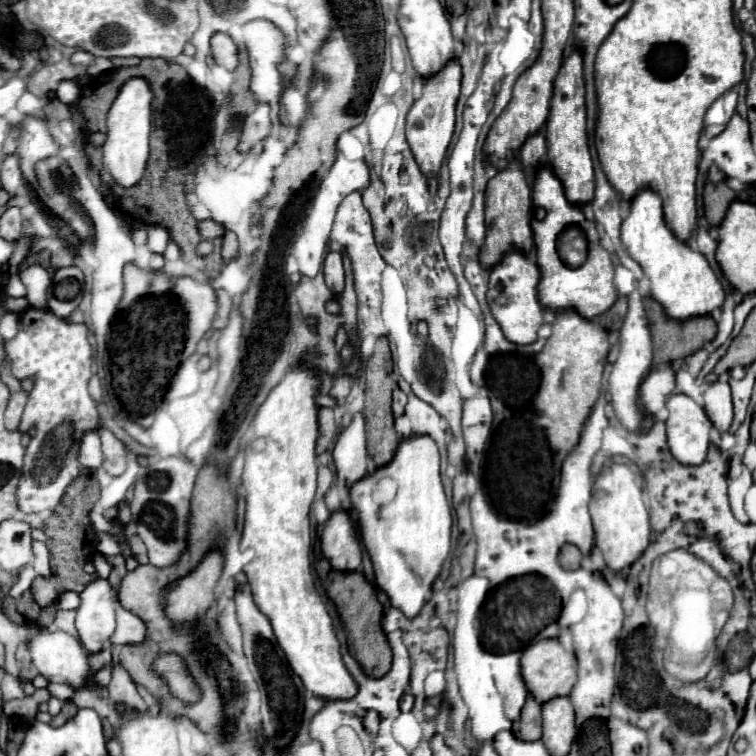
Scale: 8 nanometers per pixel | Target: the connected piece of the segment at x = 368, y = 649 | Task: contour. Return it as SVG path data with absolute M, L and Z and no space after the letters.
M332 570L326 580L326 594L336 604L338 614L346 626L350 654L360 662L368 676L384 676L392 666L392 650L382 630L382 604L376 598L376 590L366 582L360 570L338 572Z

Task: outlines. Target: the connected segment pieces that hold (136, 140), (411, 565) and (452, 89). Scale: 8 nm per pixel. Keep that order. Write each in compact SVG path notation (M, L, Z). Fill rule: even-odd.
M130 78L126 80L120 90L116 100L112 102L108 116L106 116L106 142L102 144L102 162L104 166L112 172L114 180L122 188L132 188L140 182L144 174L144 166L148 160L148 138L150 138L150 102L152 102L152 92L150 86L144 78Z
M414 436L402 442L390 464L378 468L372 476L366 476L352 486L352 504L358 512L362 542L370 554L378 588L388 594L390 604L402 610L406 618L418 616L430 598L432 584L442 572L446 556L450 554L452 510L440 480L440 454L436 442L430 436Z
M450 60L434 78L422 80L422 98L416 100L406 118L406 140L414 154L414 160L426 178L438 174L442 160L446 156L448 144L454 134L454 108L460 94L460 64L458 60Z

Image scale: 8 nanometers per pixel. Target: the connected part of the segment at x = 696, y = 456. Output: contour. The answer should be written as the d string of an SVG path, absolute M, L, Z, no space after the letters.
M672 394L666 400L668 450L682 464L702 464L710 446L712 422L702 406L686 394Z

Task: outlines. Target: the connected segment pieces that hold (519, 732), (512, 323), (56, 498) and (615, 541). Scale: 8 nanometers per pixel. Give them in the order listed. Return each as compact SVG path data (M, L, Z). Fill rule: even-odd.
M532 694L526 696L526 702L522 706L522 718L513 722L515 735L524 741L535 741L542 738L542 716L540 716L540 704Z
M508 250L504 258L490 268L490 280L488 280L488 302L490 310L500 324L504 336L514 344L532 344L538 338L538 328L544 324L542 306L538 302L536 286L540 282L540 270L534 262L534 258L526 258L526 254L518 254L518 250ZM498 294L504 294L508 298L508 304L498 304Z
M30 306L30 310L24 310L18 316L18 334L2 346L12 362L12 374L16 378L36 378L18 428L22 434L32 426L36 428L36 436L26 448L22 478L18 484L18 508L22 512L42 512L58 506L66 486L76 480L80 474L78 444L82 434L98 428L98 406L88 394L88 380L92 376L92 346L84 324L66 322L64 318L50 314L46 308Z
M612 460L608 470L602 470L596 476L590 516L594 524L594 544L602 550L602 556L610 570L622 572L636 558L642 556L646 546L650 544L650 524L648 524L648 508L642 502L642 480L638 472L626 464Z

